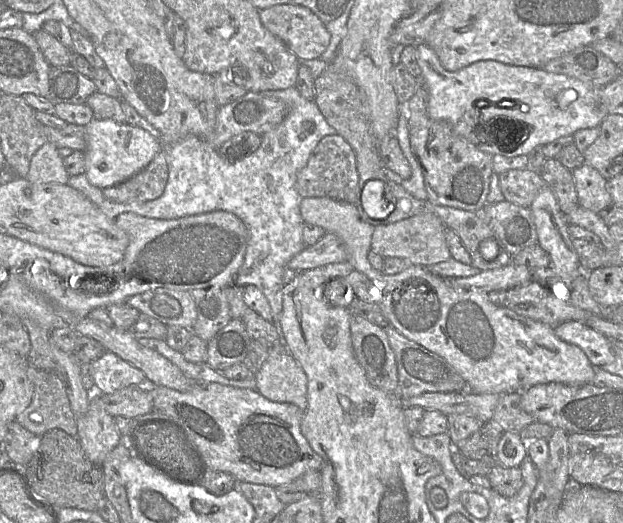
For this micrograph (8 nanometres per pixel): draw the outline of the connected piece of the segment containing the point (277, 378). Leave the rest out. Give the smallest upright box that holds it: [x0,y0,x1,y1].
[254,342,307,410]

